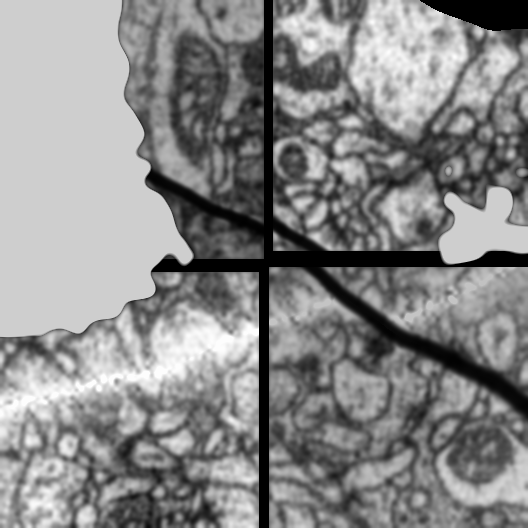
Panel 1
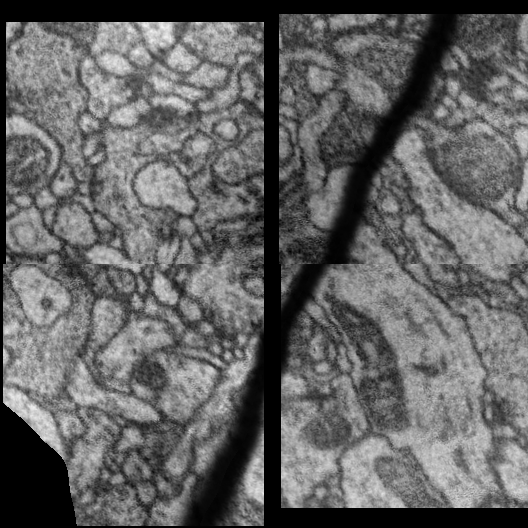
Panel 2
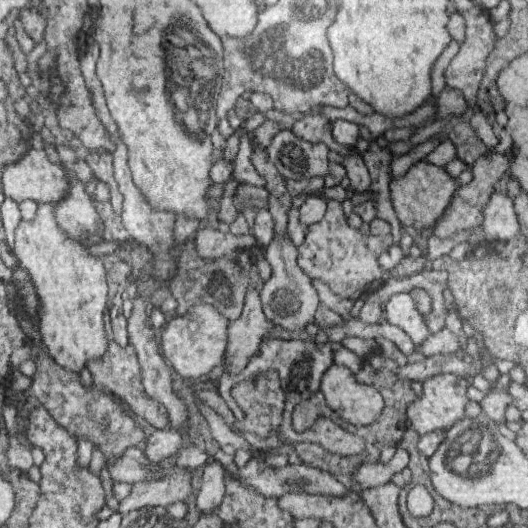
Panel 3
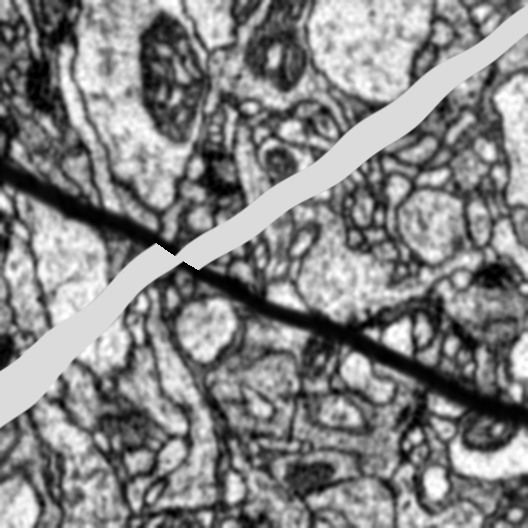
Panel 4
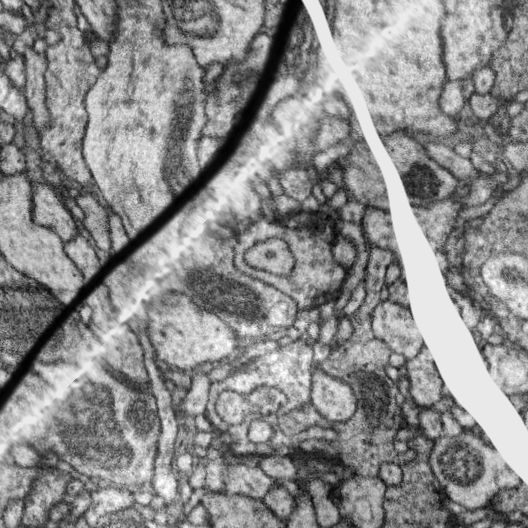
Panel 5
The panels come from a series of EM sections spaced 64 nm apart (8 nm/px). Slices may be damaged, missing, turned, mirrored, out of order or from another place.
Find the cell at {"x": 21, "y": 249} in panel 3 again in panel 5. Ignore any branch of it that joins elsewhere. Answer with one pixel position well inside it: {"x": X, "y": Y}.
{"x": 36, "y": 252}

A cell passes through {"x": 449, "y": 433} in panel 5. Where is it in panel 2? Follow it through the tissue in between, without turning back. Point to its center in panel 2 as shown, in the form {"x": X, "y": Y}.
{"x": 44, "y": 199}

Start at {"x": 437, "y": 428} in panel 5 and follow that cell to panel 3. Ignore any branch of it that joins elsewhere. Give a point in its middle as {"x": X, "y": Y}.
{"x": 429, "y": 443}

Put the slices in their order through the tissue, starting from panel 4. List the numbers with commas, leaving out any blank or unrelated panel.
4, 3, 1, 2, 5

